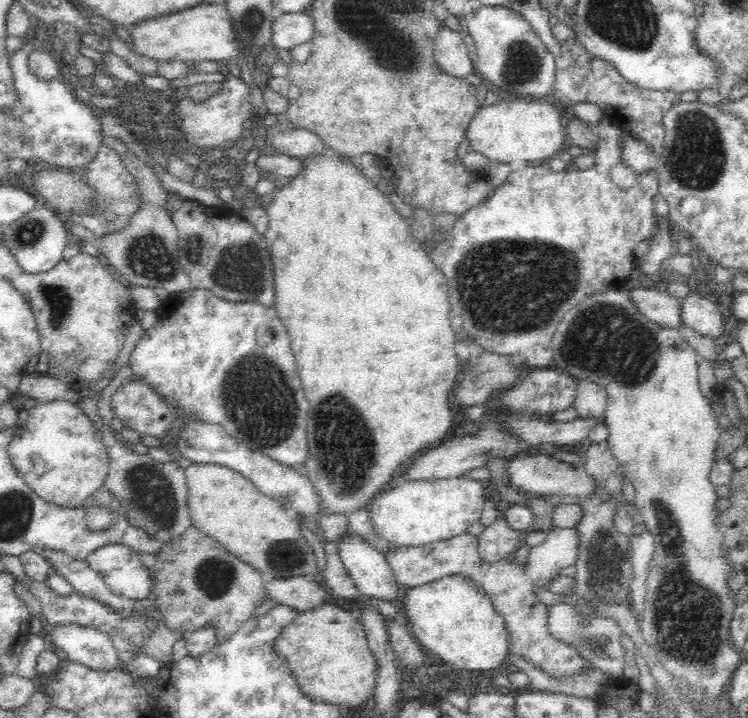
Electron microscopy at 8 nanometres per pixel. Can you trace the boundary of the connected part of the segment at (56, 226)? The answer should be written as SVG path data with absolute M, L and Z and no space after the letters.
M44 201L30 209L22 218L4 227L5 236L3 241L7 243L12 255L24 270L28 272L44 272L50 270L62 260L62 254L67 245L72 241L67 224L60 220L56 210L48 210Z

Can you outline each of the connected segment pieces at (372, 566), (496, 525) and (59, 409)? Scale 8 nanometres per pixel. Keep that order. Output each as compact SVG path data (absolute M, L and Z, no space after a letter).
M356 533L336 544L344 565L350 571L361 598L384 600L399 605L400 590L392 569L376 547Z
M506 512L499 514L491 525L478 535L478 553L486 561L508 559L522 545L526 530L514 530L506 522Z
M53 400L41 402L36 408L17 411L16 432L8 445L9 459L20 477L46 501L58 506L80 506L105 481L109 458L102 443L102 433L92 424L81 407L72 402Z

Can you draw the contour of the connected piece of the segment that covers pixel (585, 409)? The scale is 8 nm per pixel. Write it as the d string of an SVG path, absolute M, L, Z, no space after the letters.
M582 378L577 382L578 387L573 407L578 411L578 417L603 415L608 398L605 388L588 378Z

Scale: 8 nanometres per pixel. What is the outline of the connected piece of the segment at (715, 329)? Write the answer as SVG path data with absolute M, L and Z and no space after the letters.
M695 294L680 299L684 324L710 340L718 340L724 334L726 320L718 308L718 299L708 294Z

